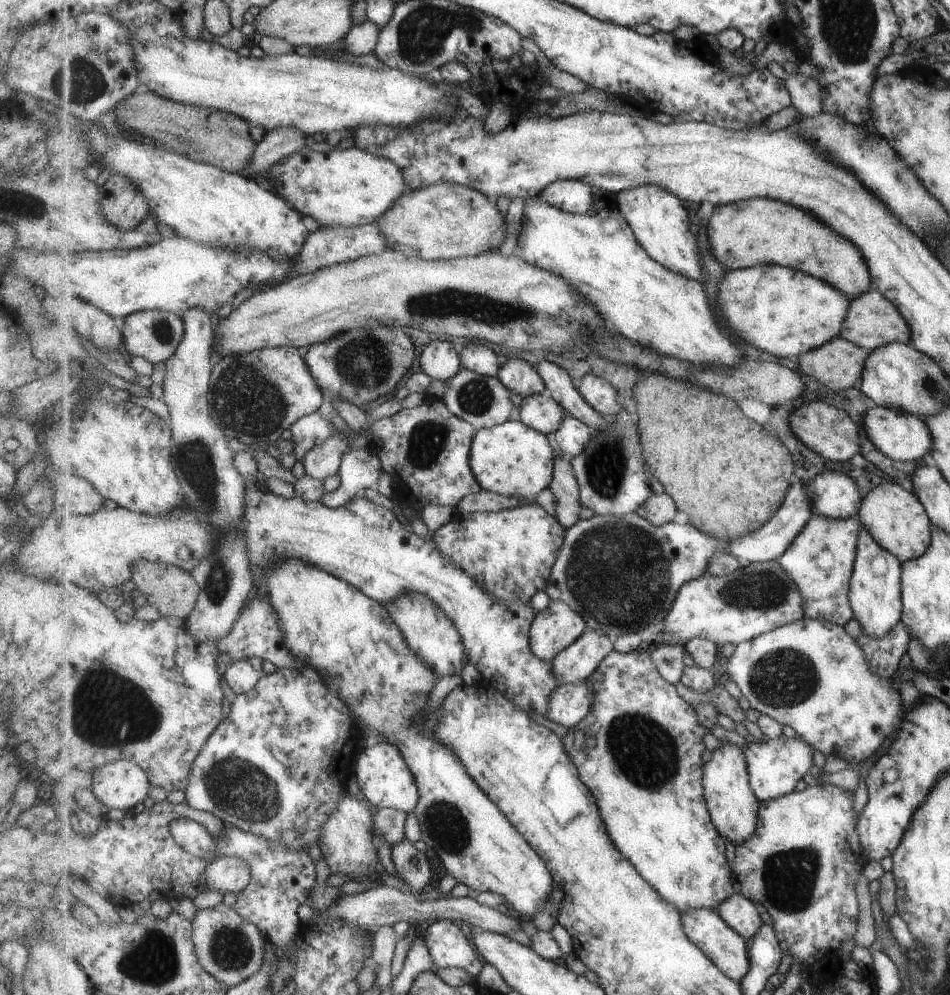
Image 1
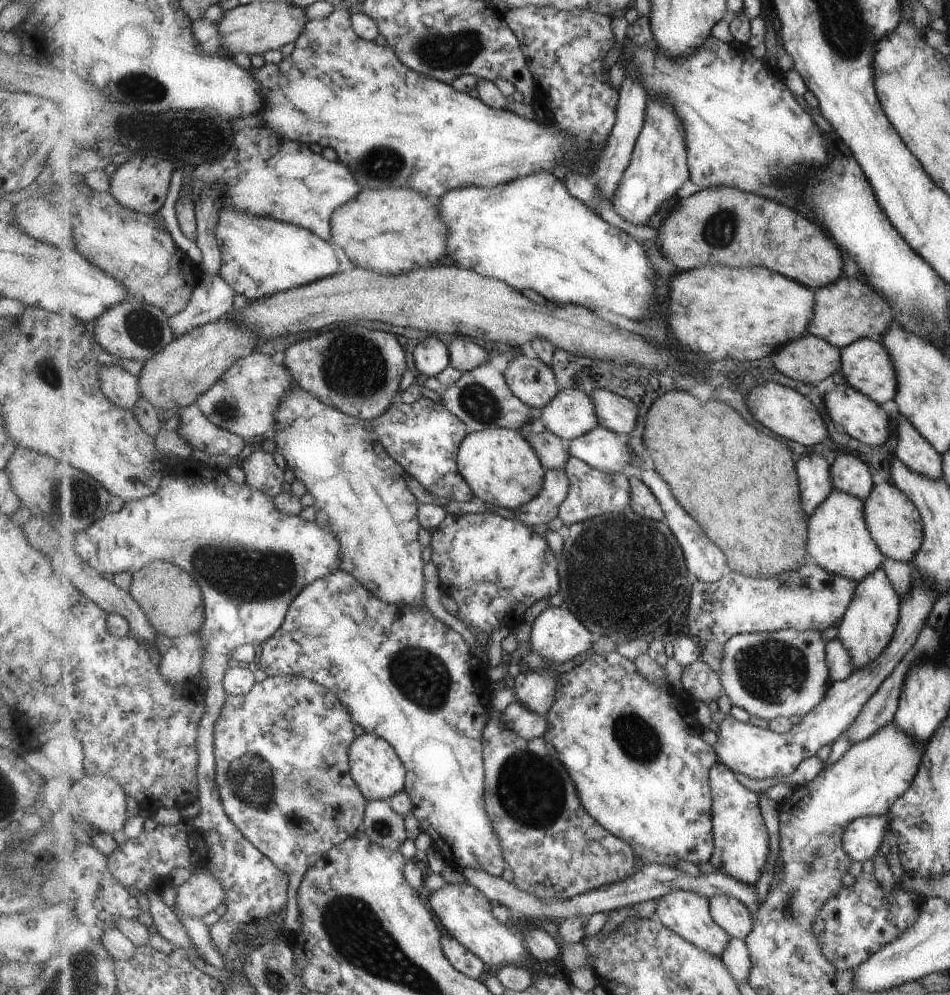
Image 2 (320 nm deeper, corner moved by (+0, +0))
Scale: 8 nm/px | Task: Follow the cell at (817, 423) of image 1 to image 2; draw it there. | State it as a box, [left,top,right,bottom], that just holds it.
[747,380,827,446]

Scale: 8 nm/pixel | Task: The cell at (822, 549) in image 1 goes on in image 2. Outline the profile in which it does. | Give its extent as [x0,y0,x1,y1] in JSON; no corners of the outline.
[808,488,885,582]

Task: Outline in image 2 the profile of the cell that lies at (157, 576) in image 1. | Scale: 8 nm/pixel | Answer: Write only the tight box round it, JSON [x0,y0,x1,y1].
[128,561,206,640]

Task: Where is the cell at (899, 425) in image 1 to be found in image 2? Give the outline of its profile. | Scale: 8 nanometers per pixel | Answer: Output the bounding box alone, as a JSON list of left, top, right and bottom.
[825,383,888,447]

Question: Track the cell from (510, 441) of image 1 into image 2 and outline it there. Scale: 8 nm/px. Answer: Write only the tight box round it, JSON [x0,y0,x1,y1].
[458,427,547,512]

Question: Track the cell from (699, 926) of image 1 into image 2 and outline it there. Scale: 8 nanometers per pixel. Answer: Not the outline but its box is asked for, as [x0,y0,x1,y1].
[654,891,732,956]

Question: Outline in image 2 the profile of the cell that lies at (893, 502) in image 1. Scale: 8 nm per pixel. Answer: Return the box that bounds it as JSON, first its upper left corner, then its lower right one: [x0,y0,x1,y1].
[865,482,923,562]

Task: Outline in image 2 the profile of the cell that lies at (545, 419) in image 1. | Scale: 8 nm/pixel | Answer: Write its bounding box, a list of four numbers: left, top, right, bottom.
[541,389,601,443]

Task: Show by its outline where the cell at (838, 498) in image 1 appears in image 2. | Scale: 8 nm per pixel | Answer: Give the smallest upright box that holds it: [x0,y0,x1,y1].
[832,452,875,499]

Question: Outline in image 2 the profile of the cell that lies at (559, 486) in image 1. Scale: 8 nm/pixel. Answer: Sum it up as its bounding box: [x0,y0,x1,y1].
[522,429,571,469]

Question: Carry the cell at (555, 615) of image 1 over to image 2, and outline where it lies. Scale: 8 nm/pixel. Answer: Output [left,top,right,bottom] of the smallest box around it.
[530,605,597,662]

